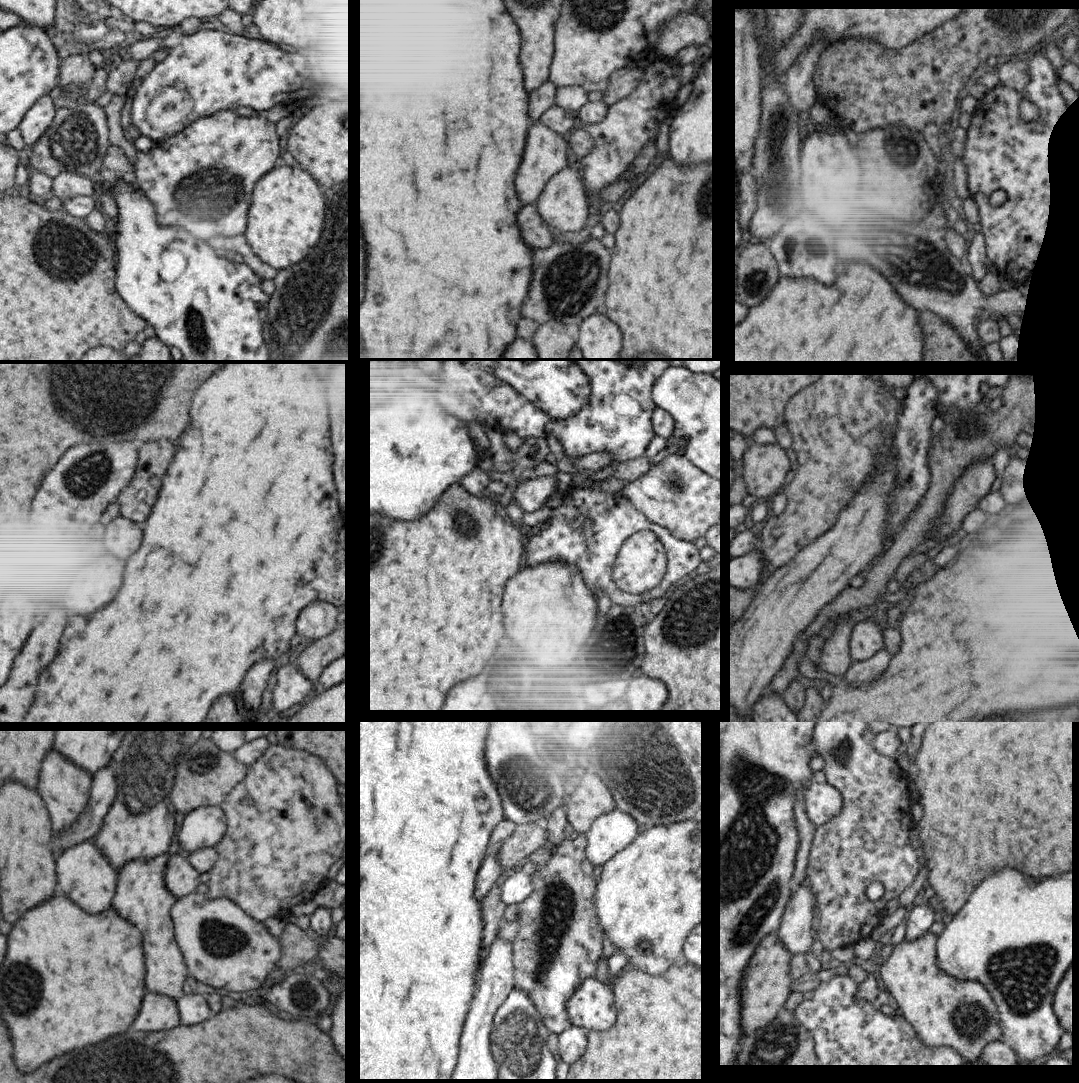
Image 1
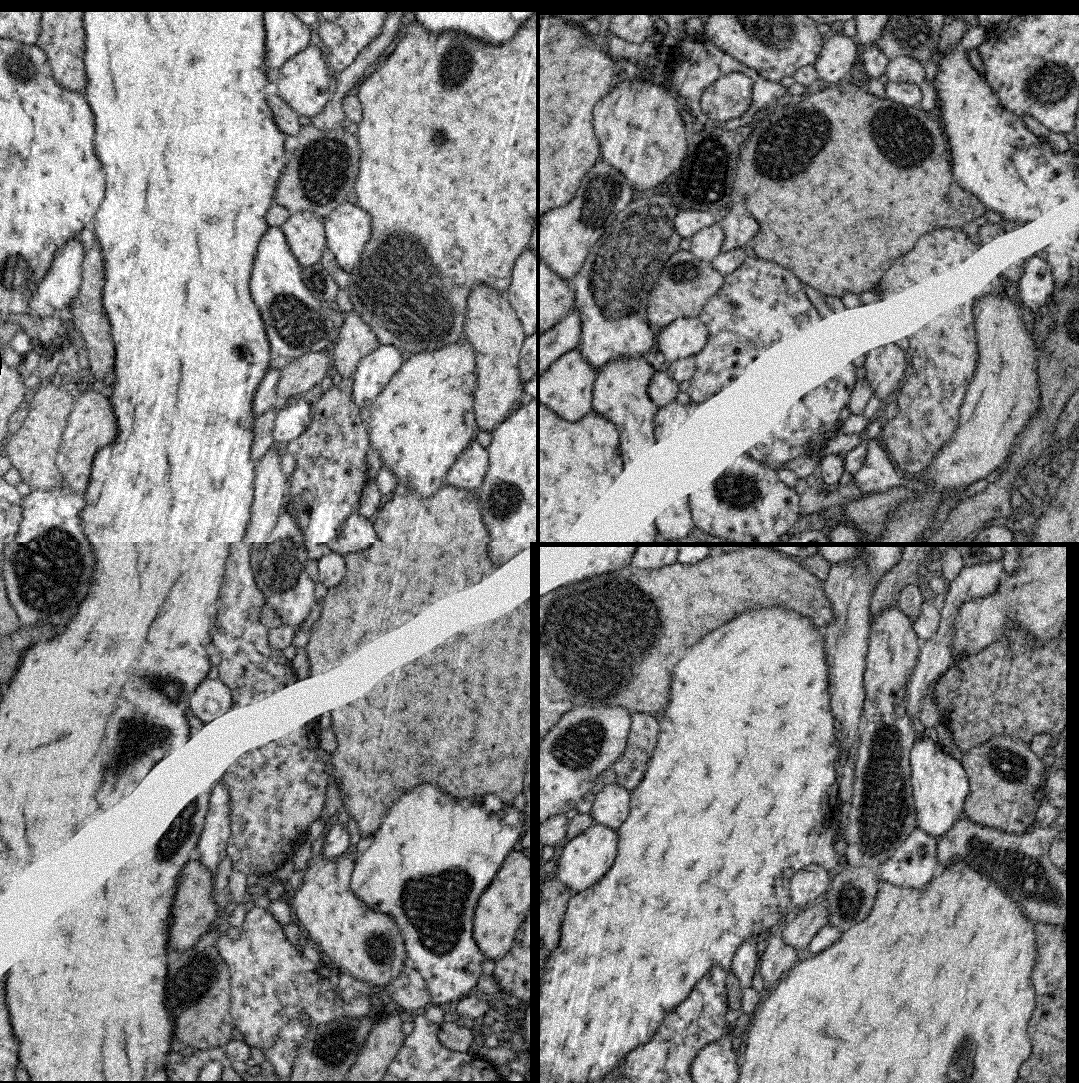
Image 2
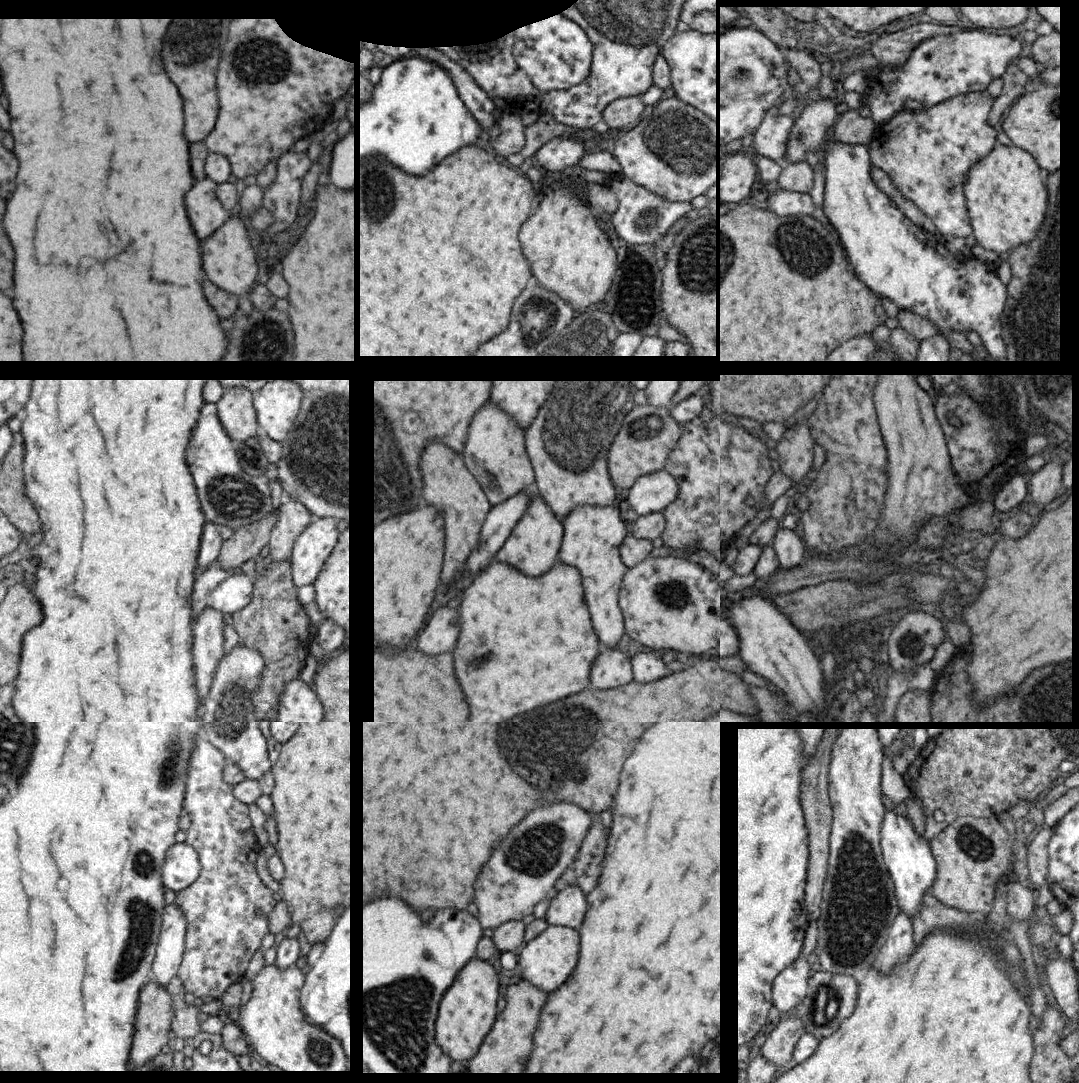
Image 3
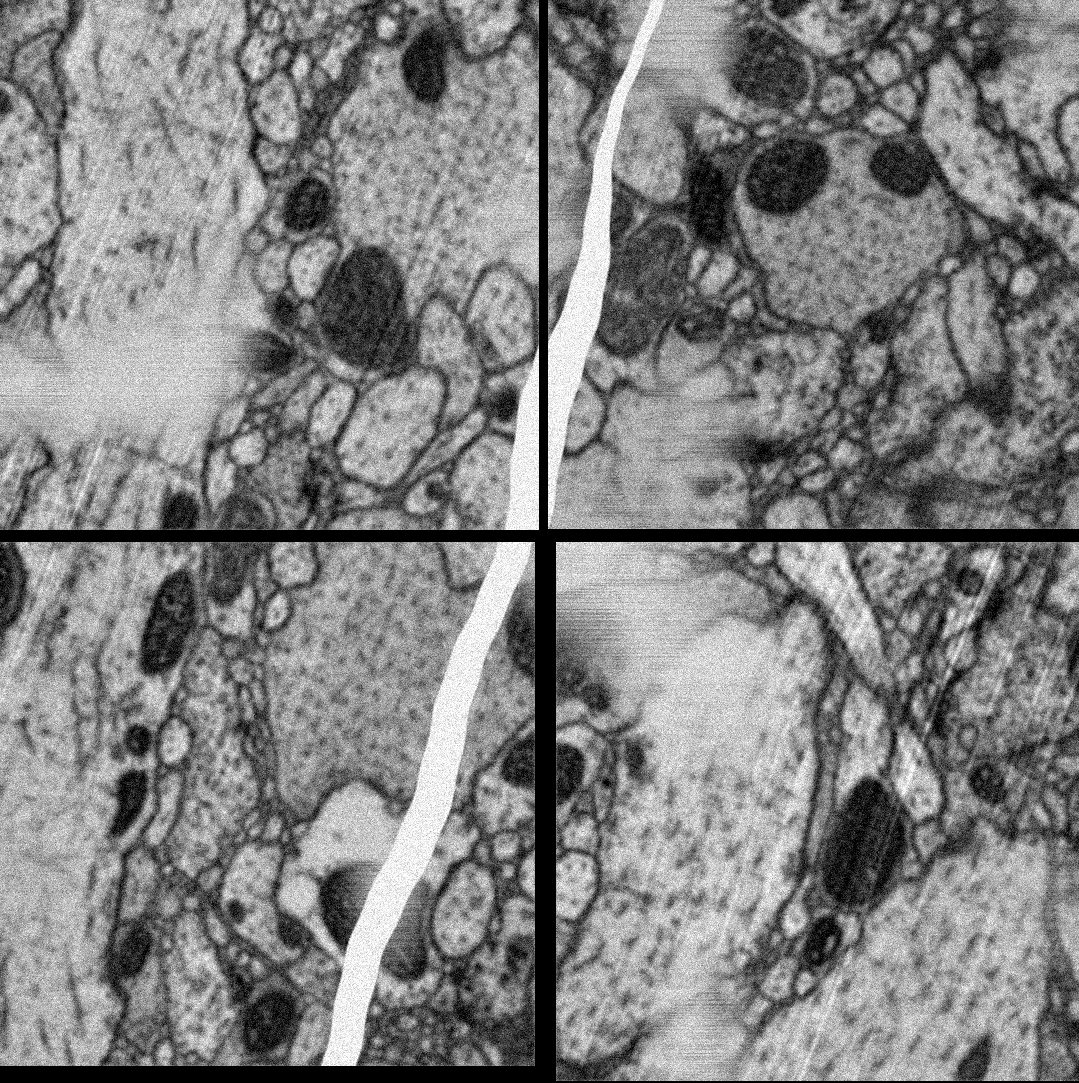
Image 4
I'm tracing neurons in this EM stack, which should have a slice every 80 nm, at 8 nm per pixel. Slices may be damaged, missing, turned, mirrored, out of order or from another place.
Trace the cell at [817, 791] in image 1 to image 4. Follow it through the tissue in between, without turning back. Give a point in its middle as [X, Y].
[177, 740]

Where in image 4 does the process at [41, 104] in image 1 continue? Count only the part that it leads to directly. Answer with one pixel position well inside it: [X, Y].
[883, 68]

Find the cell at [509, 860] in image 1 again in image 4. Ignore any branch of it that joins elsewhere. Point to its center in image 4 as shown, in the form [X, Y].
[283, 387]

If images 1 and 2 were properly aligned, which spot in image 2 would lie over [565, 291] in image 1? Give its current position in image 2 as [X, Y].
[307, 179]

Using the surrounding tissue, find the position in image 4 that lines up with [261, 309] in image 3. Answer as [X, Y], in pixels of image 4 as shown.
[297, 167]

